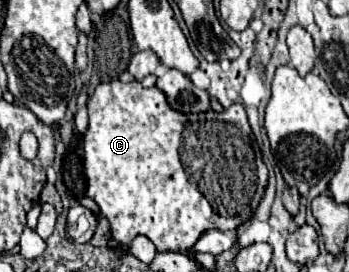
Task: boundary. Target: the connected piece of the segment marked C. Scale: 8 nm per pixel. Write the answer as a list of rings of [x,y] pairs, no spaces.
[[[109,81],[109,83],[99,83],[97,87],[95,87],[95,93],[93,93],[93,97],[89,99],[89,103],[87,103],[87,111],[89,111],[89,131],[85,133],[85,137],[83,137],[83,151],[85,151],[85,177],[87,177],[87,195],[91,197],[91,199],[95,199],[97,201],[97,205],[99,205],[99,209],[101,209],[101,213],[109,219],[109,223],[111,223],[111,237],[113,239],[117,239],[119,241],[119,247],[125,251],[127,247],[129,247],[129,243],[131,243],[131,239],[133,237],[137,237],[137,235],[147,235],[153,243],[155,243],[155,247],[157,247],[157,251],[181,251],[181,253],[189,253],[191,251],[191,247],[195,245],[195,241],[201,237],[201,233],[203,231],[207,231],[207,229],[219,229],[219,231],[233,231],[233,229],[237,229],[243,221],[247,221],[249,217],[251,217],[251,213],[255,211],[255,201],[253,201],[253,197],[249,197],[249,205],[247,207],[239,207],[237,205],[237,209],[233,209],[233,213],[231,215],[217,215],[217,211],[211,207],[211,203],[209,203],[209,199],[203,195],[203,191],[199,189],[199,187],[195,187],[195,185],[191,185],[191,181],[187,179],[187,175],[185,175],[185,169],[183,169],[183,165],[181,165],[181,159],[179,159],[179,145],[181,145],[181,133],[183,133],[183,127],[185,127],[185,123],[187,123],[187,117],[189,119],[193,119],[193,115],[197,117],[197,115],[203,115],[203,113],[199,114],[191,114],[191,115],[183,115],[183,113],[177,113],[177,111],[173,111],[169,105],[167,105],[167,99],[165,99],[165,95],[157,89],[157,87],[151,87],[151,89],[145,89],[139,81],[131,81],[131,83],[121,83],[121,81]]]

